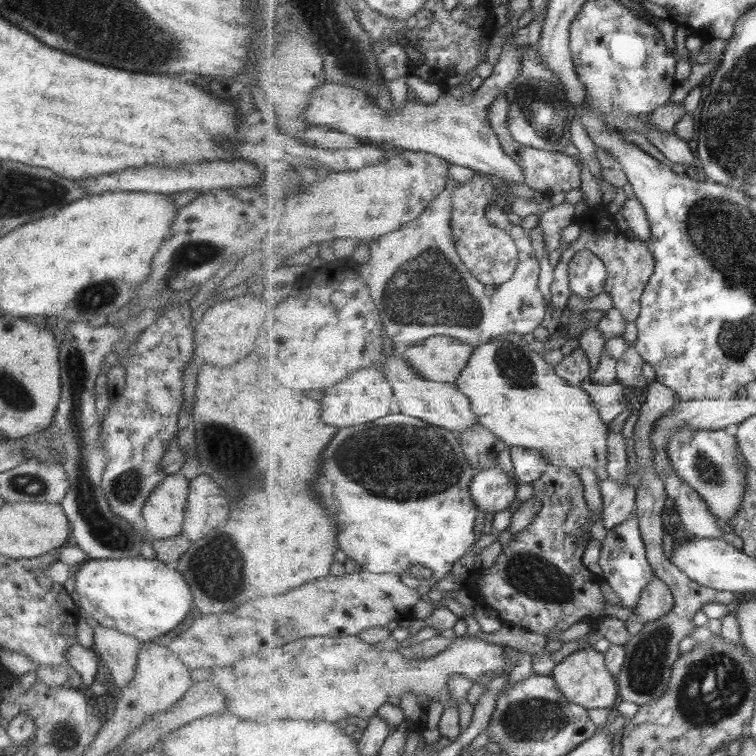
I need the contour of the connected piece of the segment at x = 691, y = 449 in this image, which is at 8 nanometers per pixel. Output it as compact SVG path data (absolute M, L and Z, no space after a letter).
M686 425L670 441L670 456L678 475L704 497L718 520L725 524L733 522L742 512L742 501L746 500L746 489L750 488L749 475L742 468L747 459L734 430L702 430Z

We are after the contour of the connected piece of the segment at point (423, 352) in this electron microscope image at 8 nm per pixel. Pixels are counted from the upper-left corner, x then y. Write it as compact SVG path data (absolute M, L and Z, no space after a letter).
M438 335L410 347L404 357L418 370L422 379L457 383L468 368L475 346L456 337Z

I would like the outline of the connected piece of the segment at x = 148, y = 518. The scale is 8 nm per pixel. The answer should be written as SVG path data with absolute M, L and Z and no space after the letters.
M181 471L166 475L152 490L143 506L147 534L152 538L180 535L184 526L189 480Z

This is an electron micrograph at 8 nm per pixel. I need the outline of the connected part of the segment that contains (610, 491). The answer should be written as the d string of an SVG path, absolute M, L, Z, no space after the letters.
M610 475L600 480L600 488L605 498L602 521L604 527L610 531L635 513L638 491L629 484L622 486L616 480L612 480Z

